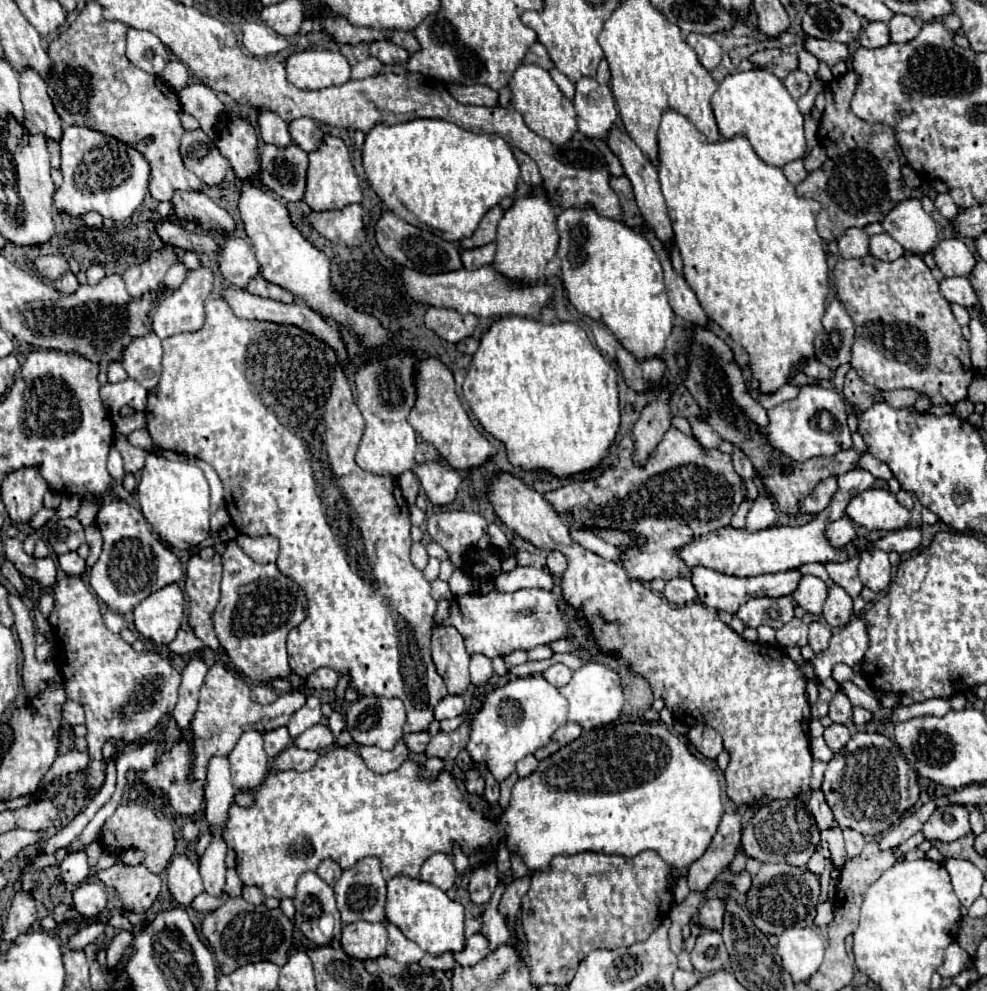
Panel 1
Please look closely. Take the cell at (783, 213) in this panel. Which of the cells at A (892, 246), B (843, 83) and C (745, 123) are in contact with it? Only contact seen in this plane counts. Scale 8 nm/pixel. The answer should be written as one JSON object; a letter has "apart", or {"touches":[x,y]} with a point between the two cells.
{"A":"apart","B":{"touches":[817,213]},"C":{"touches":[753,150]}}

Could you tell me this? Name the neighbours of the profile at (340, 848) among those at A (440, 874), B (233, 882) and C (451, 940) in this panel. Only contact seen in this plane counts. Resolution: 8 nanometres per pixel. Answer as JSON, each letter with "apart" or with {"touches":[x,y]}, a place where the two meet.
{"A":{"touches":[429,857]},"B":{"touches":[238,876]},"C":{"touches":[403,875]}}

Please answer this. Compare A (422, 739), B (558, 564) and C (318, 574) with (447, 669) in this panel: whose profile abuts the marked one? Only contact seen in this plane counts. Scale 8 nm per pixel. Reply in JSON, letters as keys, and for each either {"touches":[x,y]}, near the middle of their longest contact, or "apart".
{"A":"apart","B":"apart","C":{"touches":[434,663]}}

